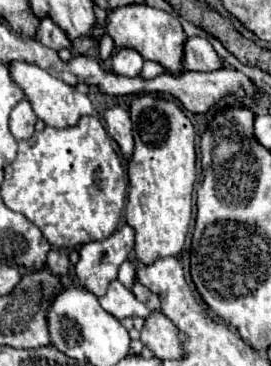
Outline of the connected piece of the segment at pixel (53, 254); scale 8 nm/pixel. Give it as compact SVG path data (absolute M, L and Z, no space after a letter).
M51 250L47 256L47 268L55 274L55 276L65 276L69 272L69 258L63 250Z

